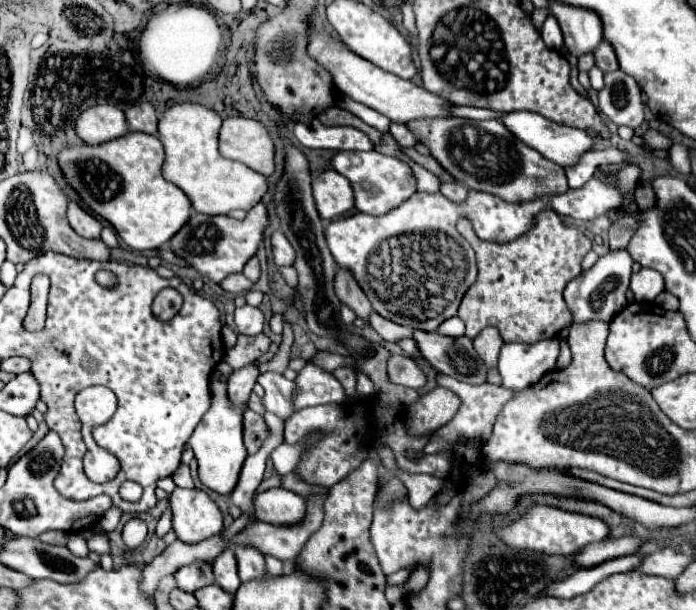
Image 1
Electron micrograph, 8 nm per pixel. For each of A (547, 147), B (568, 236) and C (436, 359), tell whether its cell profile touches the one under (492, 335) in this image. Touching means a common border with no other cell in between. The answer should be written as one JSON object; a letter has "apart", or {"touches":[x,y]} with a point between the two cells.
{"A":"apart","B":{"touches":[494,328]},"C":{"touches":[481,359]}}

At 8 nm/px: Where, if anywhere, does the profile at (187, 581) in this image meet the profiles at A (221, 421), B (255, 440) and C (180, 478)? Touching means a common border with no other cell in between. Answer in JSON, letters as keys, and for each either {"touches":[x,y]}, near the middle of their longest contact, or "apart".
{"A":"apart","B":"apart","C":"apart"}

